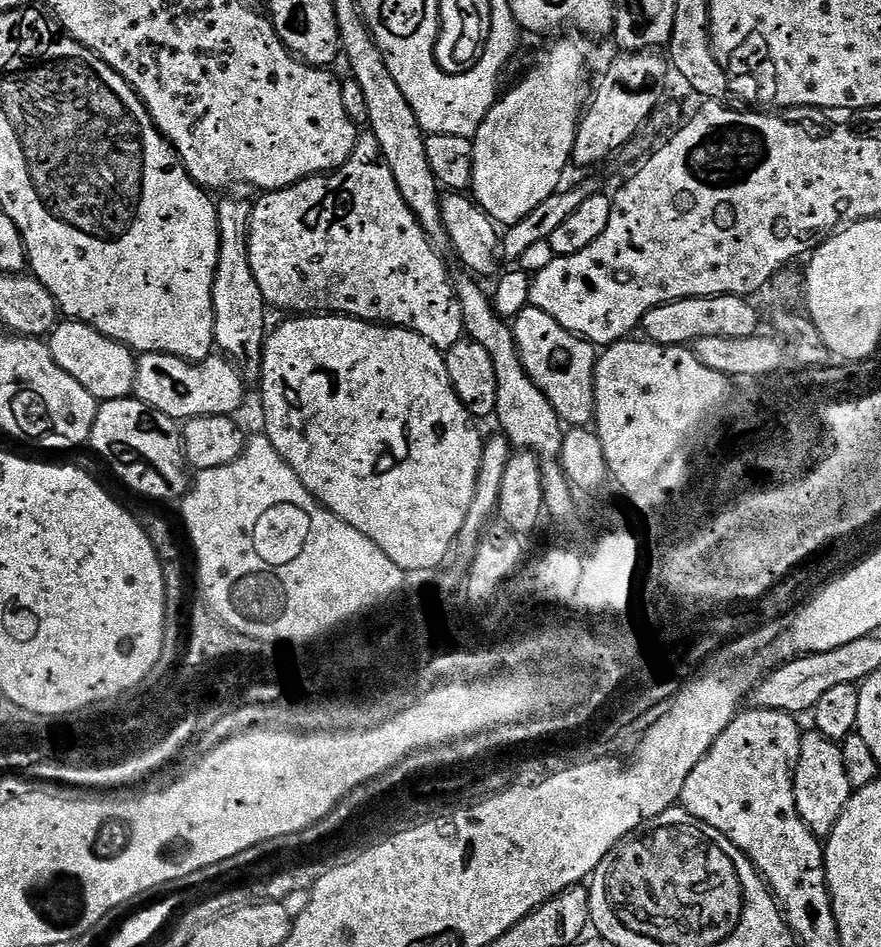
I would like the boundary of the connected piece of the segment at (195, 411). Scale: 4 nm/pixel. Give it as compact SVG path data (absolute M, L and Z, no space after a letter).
M145 352L136 361L136 381L132 387L135 399L166 414L177 422L203 416L232 416L244 404L245 377L223 354L205 360L183 360L165 352Z

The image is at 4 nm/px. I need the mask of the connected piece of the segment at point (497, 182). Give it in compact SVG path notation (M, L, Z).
M556 40L549 48L544 48L536 56L536 65L517 82L516 88L496 101L496 105L486 114L480 129L471 137L474 150L474 174L470 195L480 209L497 225L511 226L526 218L534 206L546 202L546 198L555 196L561 187L560 179L564 171L570 168L576 126L586 107L585 97L580 96L580 80L584 76L584 67L588 56L576 40Z

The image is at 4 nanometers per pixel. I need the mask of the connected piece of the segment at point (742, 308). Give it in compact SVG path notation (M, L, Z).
M699 296L654 306L644 316L642 332L653 344L691 345L698 338L746 338L757 335L760 316L751 299L743 296Z

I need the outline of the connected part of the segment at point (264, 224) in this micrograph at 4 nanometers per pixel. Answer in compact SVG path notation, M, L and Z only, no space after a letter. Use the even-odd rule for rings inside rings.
M371 130L359 133L352 156L335 172L323 176L311 176L296 184L291 184L288 188L280 188L276 192L265 192L259 198L260 201L257 199L253 203L250 218L250 270L254 270L254 278L258 278L258 290L262 290L265 305L288 312L284 314L339 314L355 316L357 320L379 322L385 326L407 328L417 332L422 338L429 340L435 348L441 350L450 349L459 340L465 339L464 315L460 299L456 297L453 277L448 277L448 268L444 265L443 258L440 257L443 255L424 233L420 221L414 218L410 206L406 206L406 198L402 198L402 190L398 190L398 182L394 182L394 174L390 174L390 166L384 161L384 155L378 146L378 138L374 138Z

